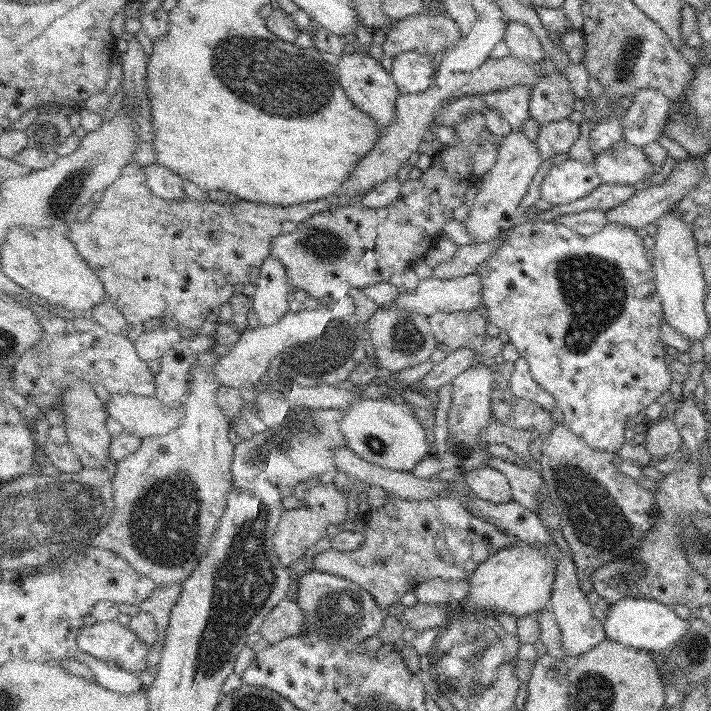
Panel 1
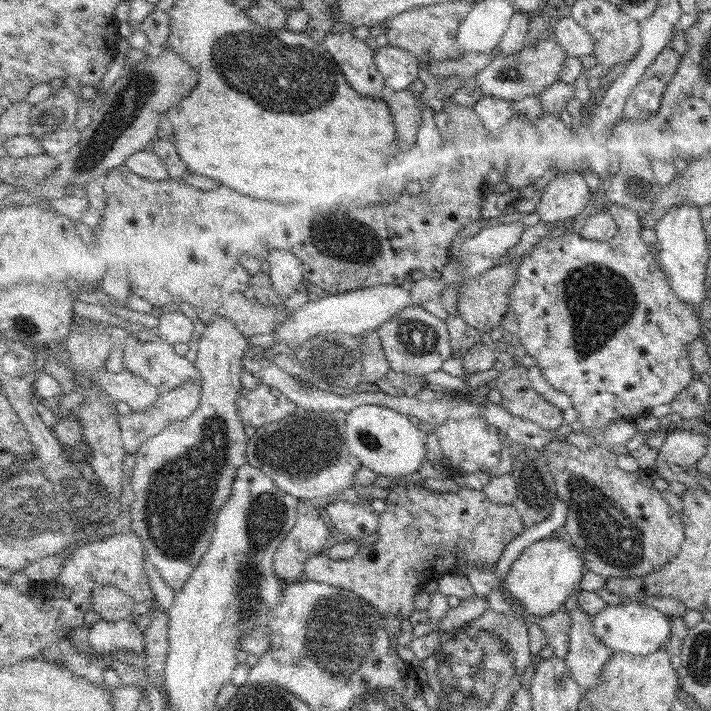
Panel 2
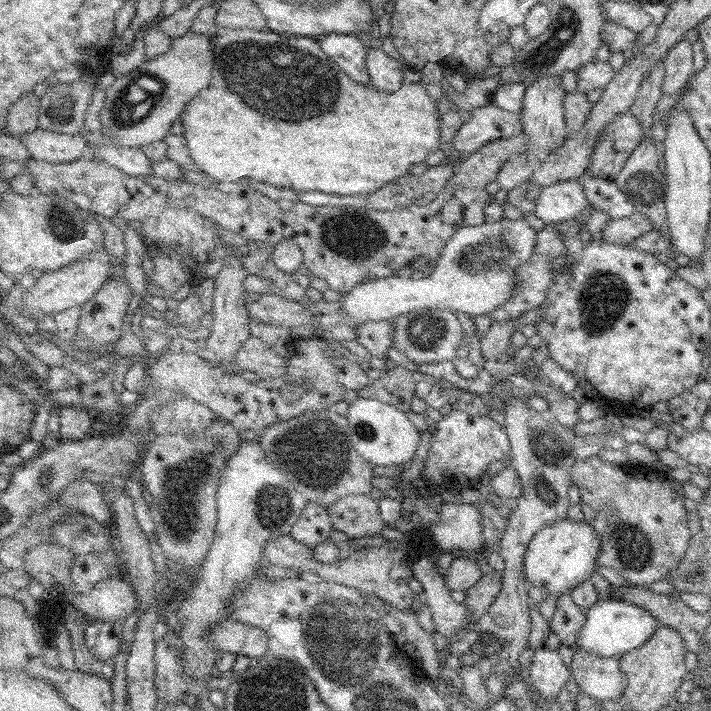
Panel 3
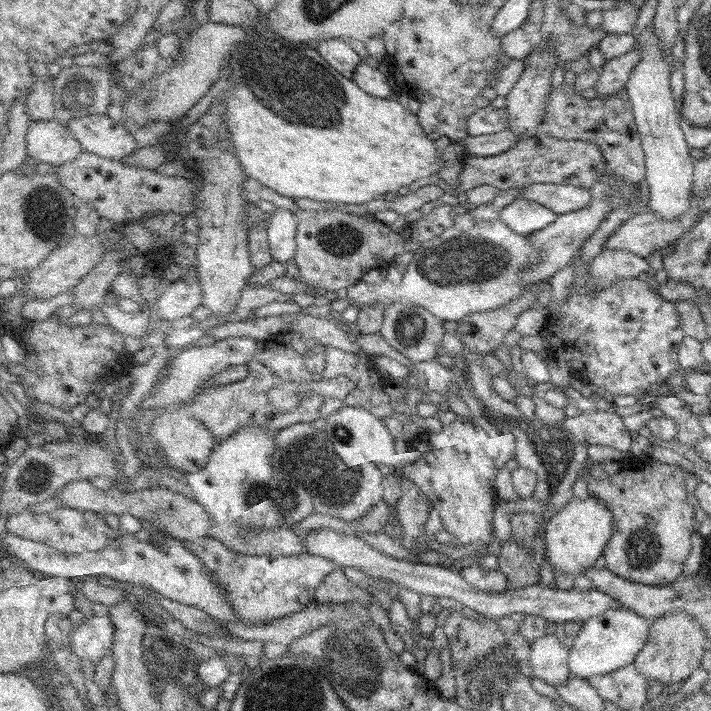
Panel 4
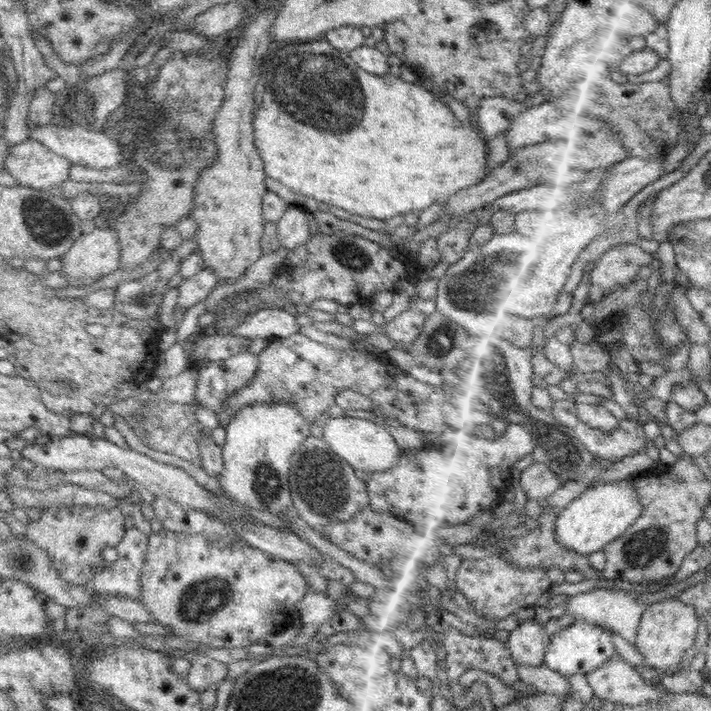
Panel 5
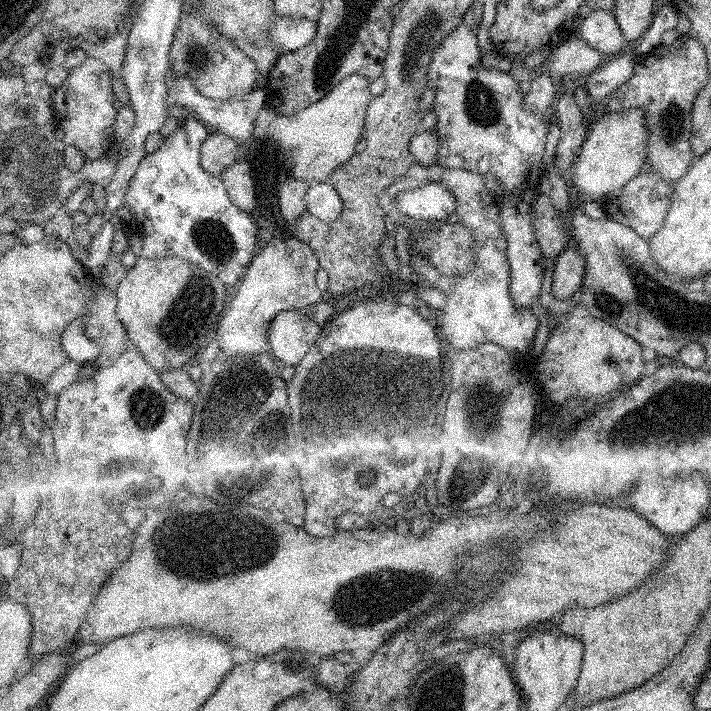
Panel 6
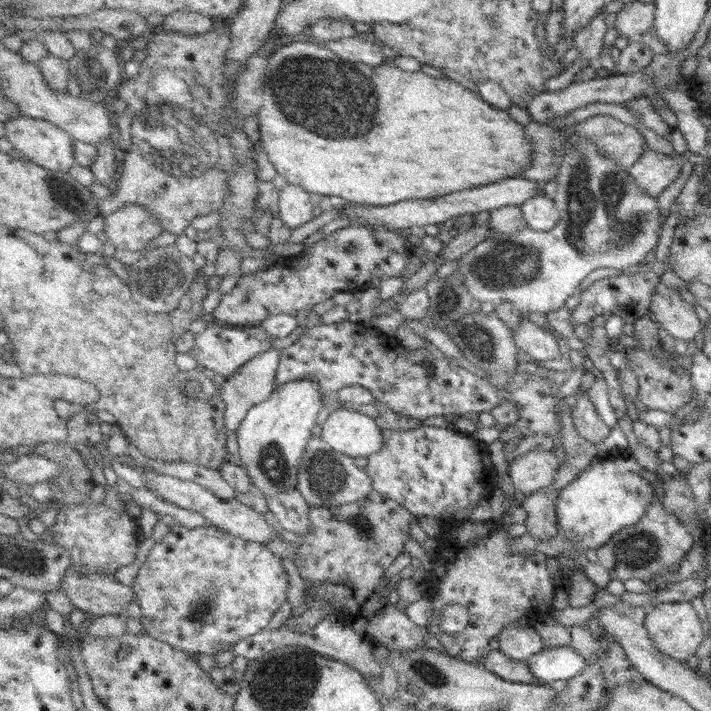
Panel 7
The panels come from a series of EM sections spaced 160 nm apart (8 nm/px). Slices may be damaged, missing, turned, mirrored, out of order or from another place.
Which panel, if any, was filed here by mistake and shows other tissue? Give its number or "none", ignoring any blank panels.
6

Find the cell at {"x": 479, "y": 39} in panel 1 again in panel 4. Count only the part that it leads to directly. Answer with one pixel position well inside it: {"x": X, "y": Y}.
{"x": 514, "y": 16}

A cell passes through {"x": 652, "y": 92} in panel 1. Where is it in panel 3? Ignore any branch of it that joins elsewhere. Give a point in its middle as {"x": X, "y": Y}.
{"x": 679, "y": 65}

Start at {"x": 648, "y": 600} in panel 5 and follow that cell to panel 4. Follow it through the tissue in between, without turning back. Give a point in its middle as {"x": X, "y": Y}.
{"x": 348, "y": 550}

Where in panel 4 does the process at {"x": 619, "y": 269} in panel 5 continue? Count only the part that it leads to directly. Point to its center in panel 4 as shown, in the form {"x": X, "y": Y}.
{"x": 610, "y": 266}

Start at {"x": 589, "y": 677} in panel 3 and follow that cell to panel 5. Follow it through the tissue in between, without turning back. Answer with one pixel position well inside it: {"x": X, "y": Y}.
{"x": 616, "y": 680}

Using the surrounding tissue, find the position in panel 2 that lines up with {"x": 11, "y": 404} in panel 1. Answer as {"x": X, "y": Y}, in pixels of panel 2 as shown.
{"x": 23, "y": 394}

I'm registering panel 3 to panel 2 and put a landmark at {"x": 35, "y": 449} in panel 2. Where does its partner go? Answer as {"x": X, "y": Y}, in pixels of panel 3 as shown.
{"x": 37, "y": 445}

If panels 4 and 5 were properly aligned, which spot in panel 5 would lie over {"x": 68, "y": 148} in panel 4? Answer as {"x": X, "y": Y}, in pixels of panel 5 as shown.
{"x": 62, "y": 168}

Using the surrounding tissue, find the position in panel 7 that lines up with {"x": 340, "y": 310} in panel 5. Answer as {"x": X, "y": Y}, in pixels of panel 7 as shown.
{"x": 339, "y": 301}

